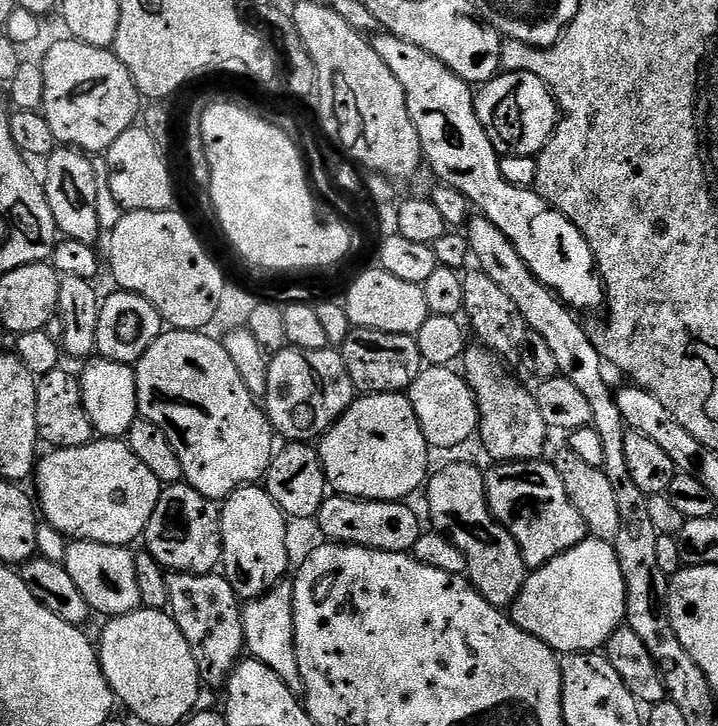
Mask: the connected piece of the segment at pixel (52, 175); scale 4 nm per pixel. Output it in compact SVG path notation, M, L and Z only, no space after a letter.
M58 146L46 157L48 165L42 171L42 183L59 235L95 245L102 235L98 222L98 190L102 180L96 177L96 168L88 160L91 159L78 148Z

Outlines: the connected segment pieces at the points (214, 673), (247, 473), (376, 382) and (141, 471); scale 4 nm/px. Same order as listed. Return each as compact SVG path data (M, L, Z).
M168 572L167 611L194 654L201 685L205 689L223 689L246 652L242 601L234 586L222 574L195 576L189 572Z
M200 330L165 331L152 343L150 350L146 350L146 354L142 354L140 361L135 364L136 389L138 390L138 406L140 407L139 415L143 419L154 422L154 426L158 426L165 432L166 438L170 438L170 446L174 446L179 460L182 461L186 483L194 490L198 490L198 494L202 494L207 500L223 502L228 499L228 495L234 490L255 485L267 477L268 467L272 464L274 455L274 447L272 448L274 429L272 423L268 421L268 413L258 403L257 397L252 396L250 390L246 390L246 382L242 382L234 362L230 362L230 354L226 354L223 343L219 339L211 340L210 337L204 335L208 334Z
M353 327L342 345L342 355L352 384L360 394L407 393L408 387L412 385L414 378L418 378L421 368L426 364L419 352L415 335L394 334L373 328Z
M96 438L92 443L87 444L85 448L57 448L47 453L49 456L39 461L34 473L34 481L36 480L35 499L38 501L39 511L42 513L43 519L50 526L54 526L54 530L58 530L64 536L72 540L89 540L90 542L98 542L99 544L109 544L110 546L132 546L143 537L146 526L150 522L150 514L154 514L154 506L158 506L158 498L162 491L162 485L158 478L154 478L153 472L149 470L138 458L138 454L134 454L134 450L130 450L130 446L120 438Z

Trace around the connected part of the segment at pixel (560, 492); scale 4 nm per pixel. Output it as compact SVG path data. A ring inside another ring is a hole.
M541 458L500 462L492 473L487 473L484 481L490 510L514 538L528 570L546 566L546 562L569 552L588 536L588 527L582 522L582 514L574 510L566 486L562 486L562 478L558 478L555 463L546 461Z

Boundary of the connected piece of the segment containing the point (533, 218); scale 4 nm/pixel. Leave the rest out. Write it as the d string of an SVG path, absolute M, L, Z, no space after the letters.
M376 34L371 37L370 43L372 49L390 66L390 74L398 78L402 90L408 99L408 109L410 118L418 130L420 139L420 151L423 159L432 167L432 172L437 176L440 184L449 184L454 190L458 190L468 199L469 205L479 215L490 218L506 238L518 250L520 257L530 266L530 270L538 277L547 288L551 288L569 308L581 310L580 308L600 308L603 309L606 304L604 294L604 281L601 280L599 271L596 266L596 259L586 242L586 238L566 218L557 208L542 199L539 192L531 188L519 188L510 186L506 178L502 178L500 169L500 153L490 142L482 122L478 122L476 113L476 98L473 89L454 70L450 70L434 54L422 50L405 40L399 40L397 36L391 34Z

